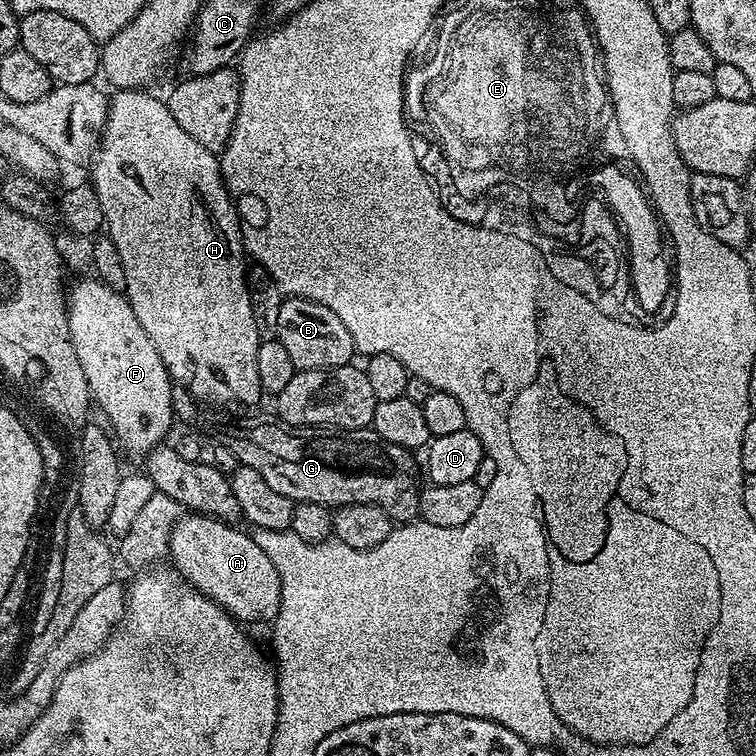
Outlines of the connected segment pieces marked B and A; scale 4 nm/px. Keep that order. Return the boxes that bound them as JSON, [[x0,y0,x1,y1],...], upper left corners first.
[[276,296,357,370],[168,514,282,625]]

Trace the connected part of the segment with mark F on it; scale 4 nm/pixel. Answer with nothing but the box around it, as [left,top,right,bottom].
[66,278,174,454]

